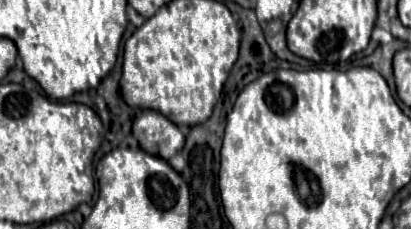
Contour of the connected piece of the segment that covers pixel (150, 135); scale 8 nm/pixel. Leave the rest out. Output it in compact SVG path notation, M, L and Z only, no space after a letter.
M142 111L140 119L134 119L132 135L144 151L162 159L170 159L184 147L182 131L158 111Z

